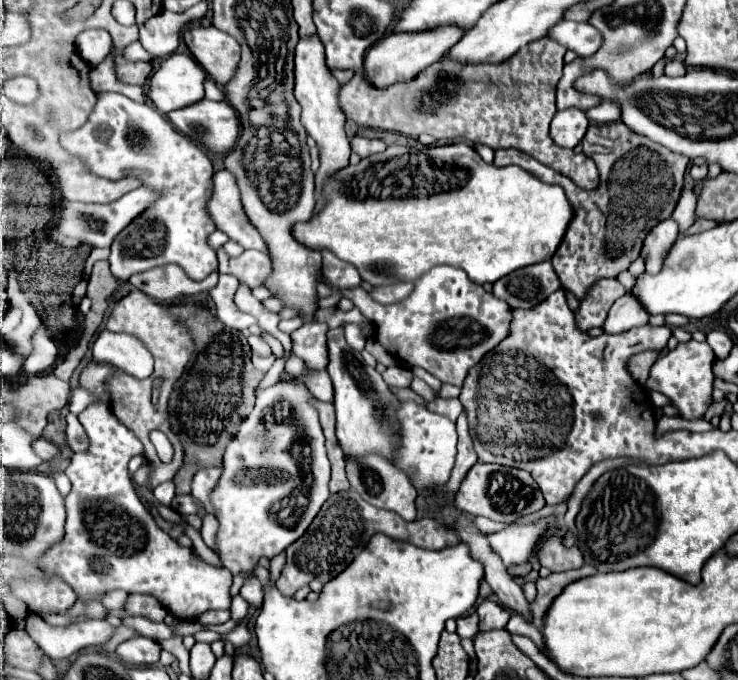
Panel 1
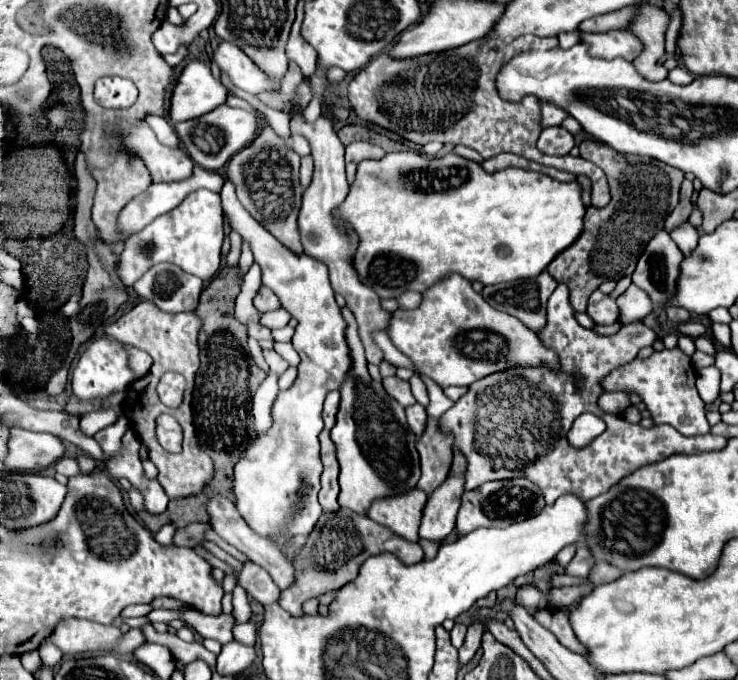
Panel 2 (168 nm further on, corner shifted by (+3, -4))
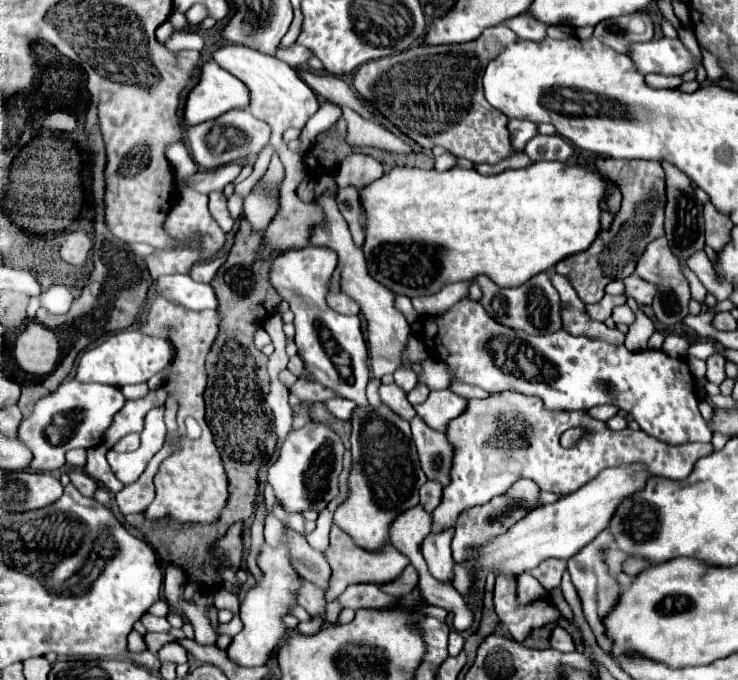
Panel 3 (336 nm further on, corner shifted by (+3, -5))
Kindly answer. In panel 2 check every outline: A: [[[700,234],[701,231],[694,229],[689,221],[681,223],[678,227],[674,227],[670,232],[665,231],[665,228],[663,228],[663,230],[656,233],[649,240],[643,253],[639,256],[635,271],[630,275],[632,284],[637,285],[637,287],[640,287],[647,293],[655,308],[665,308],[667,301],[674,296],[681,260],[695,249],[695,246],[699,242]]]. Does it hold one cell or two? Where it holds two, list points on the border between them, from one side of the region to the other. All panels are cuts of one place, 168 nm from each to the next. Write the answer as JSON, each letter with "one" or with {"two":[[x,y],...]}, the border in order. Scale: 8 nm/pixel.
{"A":{"two":[[670,232],[670,236],[675,241],[676,246],[684,255]]}}

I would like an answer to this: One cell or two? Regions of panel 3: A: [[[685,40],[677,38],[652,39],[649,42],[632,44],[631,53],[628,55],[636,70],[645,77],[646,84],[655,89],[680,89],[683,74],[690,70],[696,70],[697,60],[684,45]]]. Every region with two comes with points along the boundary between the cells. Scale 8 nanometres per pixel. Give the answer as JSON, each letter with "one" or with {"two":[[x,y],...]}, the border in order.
{"A":{"two":[[644,75],[647,73],[661,73],[680,77]]}}

